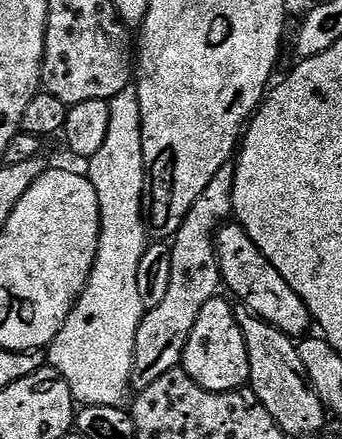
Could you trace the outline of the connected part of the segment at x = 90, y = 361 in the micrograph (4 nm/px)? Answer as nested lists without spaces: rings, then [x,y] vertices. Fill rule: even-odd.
[[[129,87],[121,94],[117,94],[112,100],[110,100],[111,117],[109,118],[109,138],[105,138],[105,146],[101,146],[101,150],[97,154],[93,154],[89,157],[89,164],[91,164],[91,172],[89,171],[89,179],[92,184],[96,185],[99,189],[99,258],[91,271],[91,279],[89,286],[83,289],[81,297],[81,306],[76,307],[74,312],[69,314],[67,319],[67,327],[62,328],[59,332],[59,338],[57,346],[50,349],[54,367],[58,369],[61,375],[67,379],[68,384],[71,385],[71,392],[76,398],[84,396],[84,401],[87,404],[113,404],[122,401],[123,396],[123,384],[124,388],[131,383],[131,367],[135,361],[135,339],[137,338],[137,330],[139,329],[141,319],[141,305],[139,301],[138,286],[137,286],[137,274],[139,273],[139,257],[143,255],[143,252],[149,246],[149,228],[145,223],[144,217],[141,215],[141,193],[144,191],[147,183],[147,169],[143,166],[143,159],[140,156],[135,156],[135,152],[140,152],[143,149],[143,135],[141,134],[141,126],[143,122],[141,120],[141,114],[139,113],[139,94],[134,87]],[[107,368],[107,381],[99,380],[103,376],[103,371]],[[83,372],[87,372],[87,376],[91,381],[88,384],[79,385],[83,380]]]

